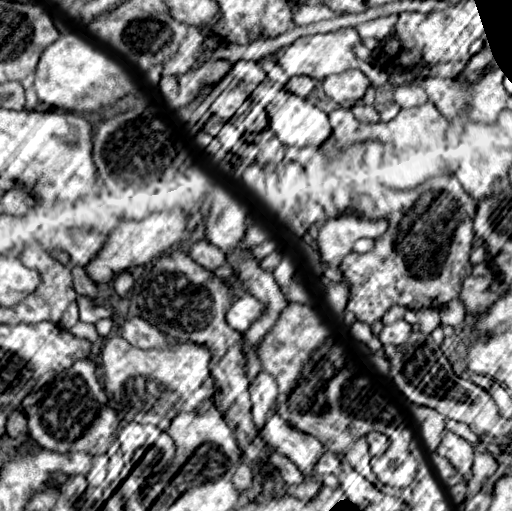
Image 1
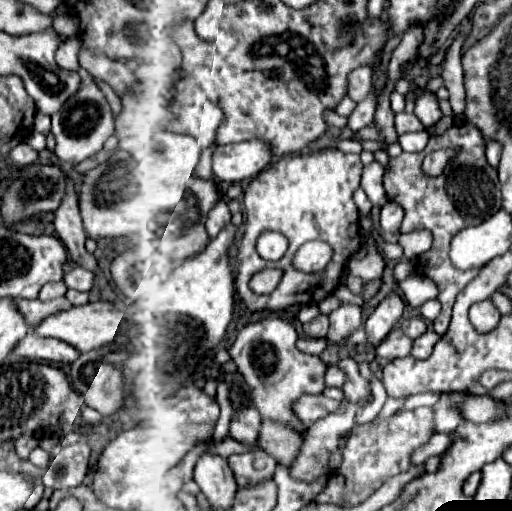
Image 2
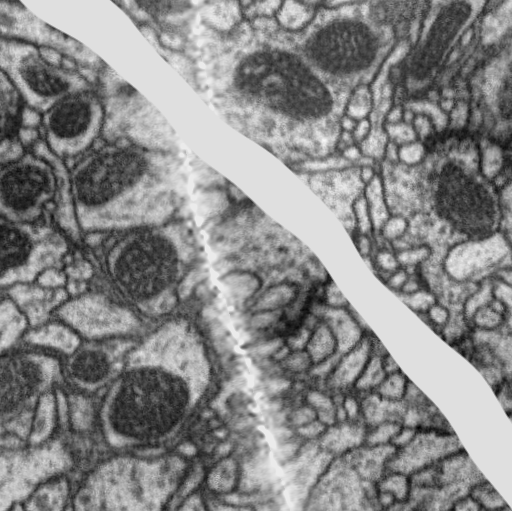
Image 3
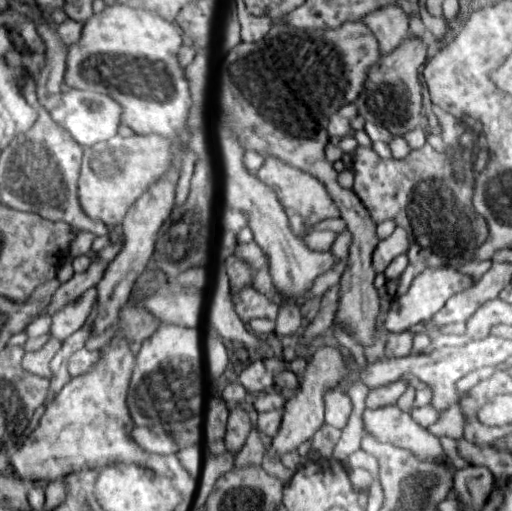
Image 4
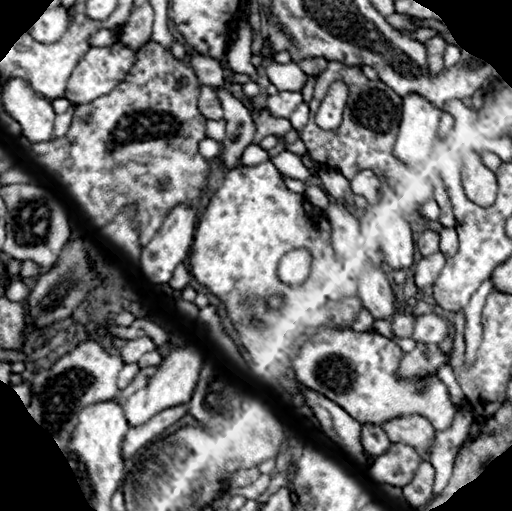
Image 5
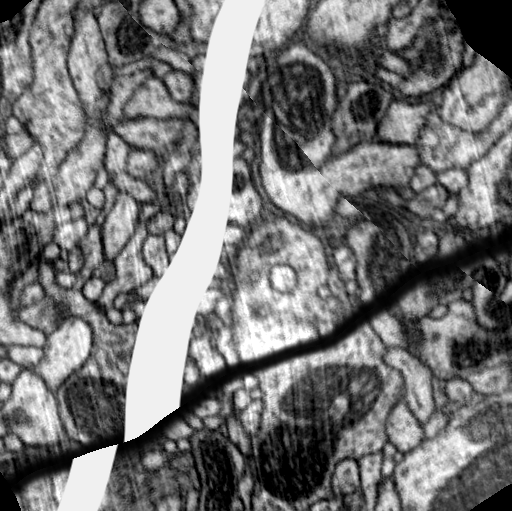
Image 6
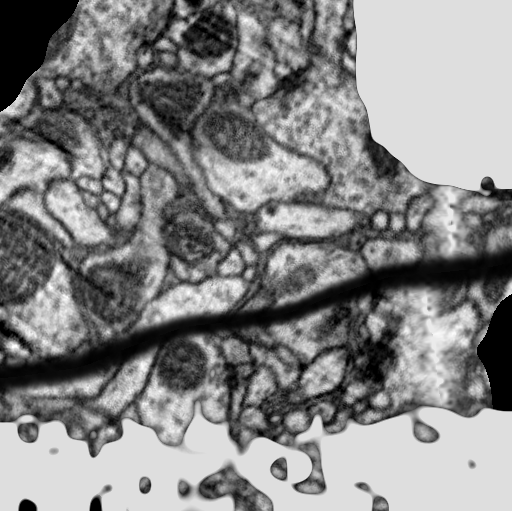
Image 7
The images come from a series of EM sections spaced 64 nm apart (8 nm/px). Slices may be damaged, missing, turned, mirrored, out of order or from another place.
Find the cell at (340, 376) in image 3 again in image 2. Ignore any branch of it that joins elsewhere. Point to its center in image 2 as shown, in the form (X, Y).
(390, 311)

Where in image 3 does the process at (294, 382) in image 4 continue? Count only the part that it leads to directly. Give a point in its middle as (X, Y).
(326, 410)

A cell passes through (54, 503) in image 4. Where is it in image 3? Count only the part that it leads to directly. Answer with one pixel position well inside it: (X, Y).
(49, 499)

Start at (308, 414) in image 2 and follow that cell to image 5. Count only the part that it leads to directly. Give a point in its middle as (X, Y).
(425, 358)

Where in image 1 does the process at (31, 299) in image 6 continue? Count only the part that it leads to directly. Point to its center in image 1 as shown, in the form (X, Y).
(409, 97)

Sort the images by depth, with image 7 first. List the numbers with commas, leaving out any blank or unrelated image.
7, 5, 2, 3, 6, 1, 4

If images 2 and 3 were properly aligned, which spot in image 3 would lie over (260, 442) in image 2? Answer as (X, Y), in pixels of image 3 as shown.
(241, 493)

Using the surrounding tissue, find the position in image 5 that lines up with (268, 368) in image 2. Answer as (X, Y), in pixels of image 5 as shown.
(339, 375)

